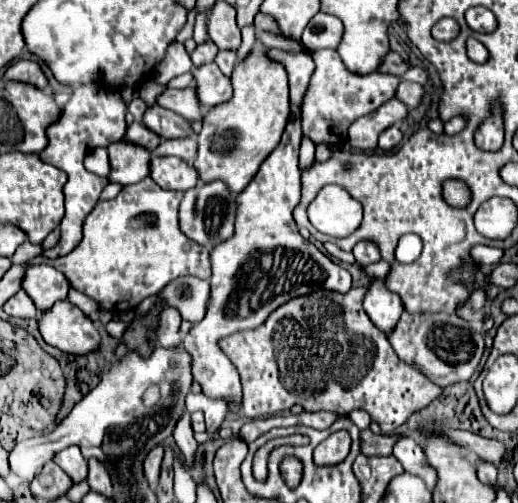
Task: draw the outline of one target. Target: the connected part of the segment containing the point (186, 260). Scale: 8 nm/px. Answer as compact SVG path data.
M149 178L141 180L139 184L125 186L117 194L117 198L99 202L91 210L91 214L85 218L85 224L83 224L85 226L83 240L77 244L77 248L73 252L69 252L67 256L61 256L57 260L47 260L43 256L37 256L37 258L29 260L29 264L47 262L47 264L55 266L59 272L63 272L67 276L67 280L79 292L97 300L103 310L109 310L109 312L125 312L127 308L135 310L141 300L157 294L169 280L173 280L177 276L187 276L187 274L193 274L199 278L211 276L209 250L205 246L189 240L179 230L177 210L179 210L181 200L183 200L183 192L163 190Z

